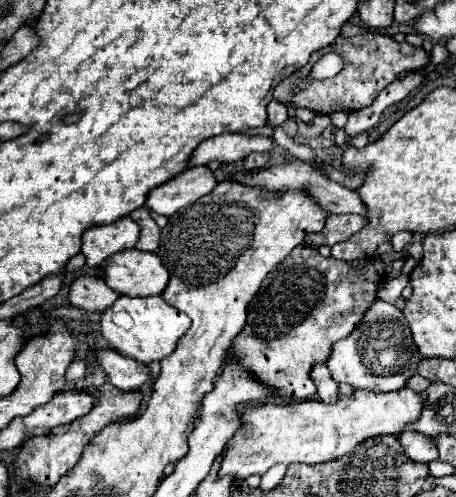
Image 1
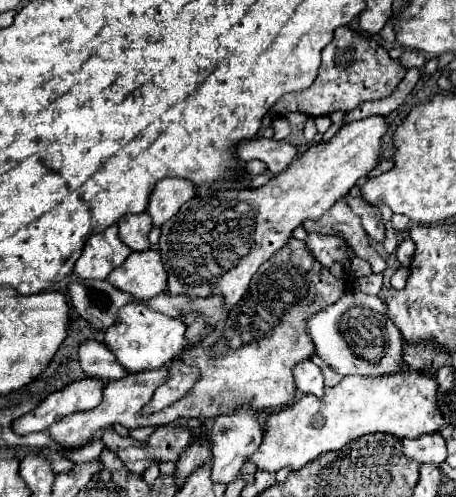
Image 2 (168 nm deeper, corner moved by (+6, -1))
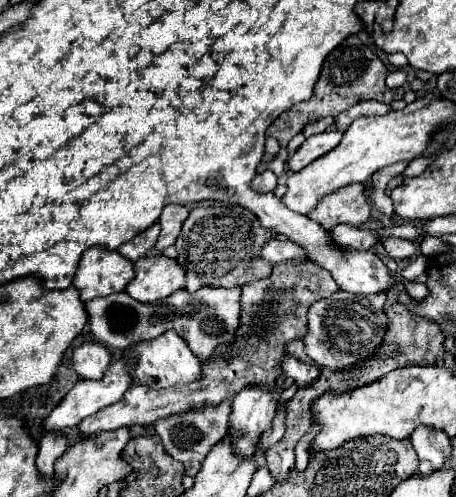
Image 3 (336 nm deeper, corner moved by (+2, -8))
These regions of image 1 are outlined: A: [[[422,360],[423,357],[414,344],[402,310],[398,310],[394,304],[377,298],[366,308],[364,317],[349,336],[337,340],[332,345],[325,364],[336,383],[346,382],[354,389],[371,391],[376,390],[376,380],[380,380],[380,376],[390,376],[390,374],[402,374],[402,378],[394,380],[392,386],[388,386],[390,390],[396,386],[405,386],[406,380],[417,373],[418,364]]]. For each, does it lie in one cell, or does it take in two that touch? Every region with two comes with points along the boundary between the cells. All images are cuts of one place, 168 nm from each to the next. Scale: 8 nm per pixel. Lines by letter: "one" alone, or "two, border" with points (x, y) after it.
A: one

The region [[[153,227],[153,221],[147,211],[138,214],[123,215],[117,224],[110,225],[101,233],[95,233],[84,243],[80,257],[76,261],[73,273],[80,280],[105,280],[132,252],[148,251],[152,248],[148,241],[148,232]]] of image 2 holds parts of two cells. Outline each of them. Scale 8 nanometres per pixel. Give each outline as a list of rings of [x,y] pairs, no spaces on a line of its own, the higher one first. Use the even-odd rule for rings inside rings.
[[[147,211],[138,214],[123,215],[118,220],[120,240],[130,247],[132,252],[148,251],[152,248],[148,241],[148,232],[153,227],[153,221]]]
[[[110,225],[86,240],[73,273],[80,280],[105,280],[130,253],[130,247],[120,240],[118,225]]]

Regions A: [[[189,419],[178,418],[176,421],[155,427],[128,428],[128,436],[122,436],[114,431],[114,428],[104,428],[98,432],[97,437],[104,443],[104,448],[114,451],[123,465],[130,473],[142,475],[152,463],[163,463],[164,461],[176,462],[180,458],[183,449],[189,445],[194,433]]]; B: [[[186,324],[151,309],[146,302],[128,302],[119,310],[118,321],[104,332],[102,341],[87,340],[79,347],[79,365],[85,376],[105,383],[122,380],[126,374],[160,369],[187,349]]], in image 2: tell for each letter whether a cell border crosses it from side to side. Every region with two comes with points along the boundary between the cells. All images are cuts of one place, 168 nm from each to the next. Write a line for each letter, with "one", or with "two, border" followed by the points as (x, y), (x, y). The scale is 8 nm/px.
A: two, border (155, 427), (144, 442), (128, 436)
B: two, border (102, 341), (115, 357), (127, 373)

